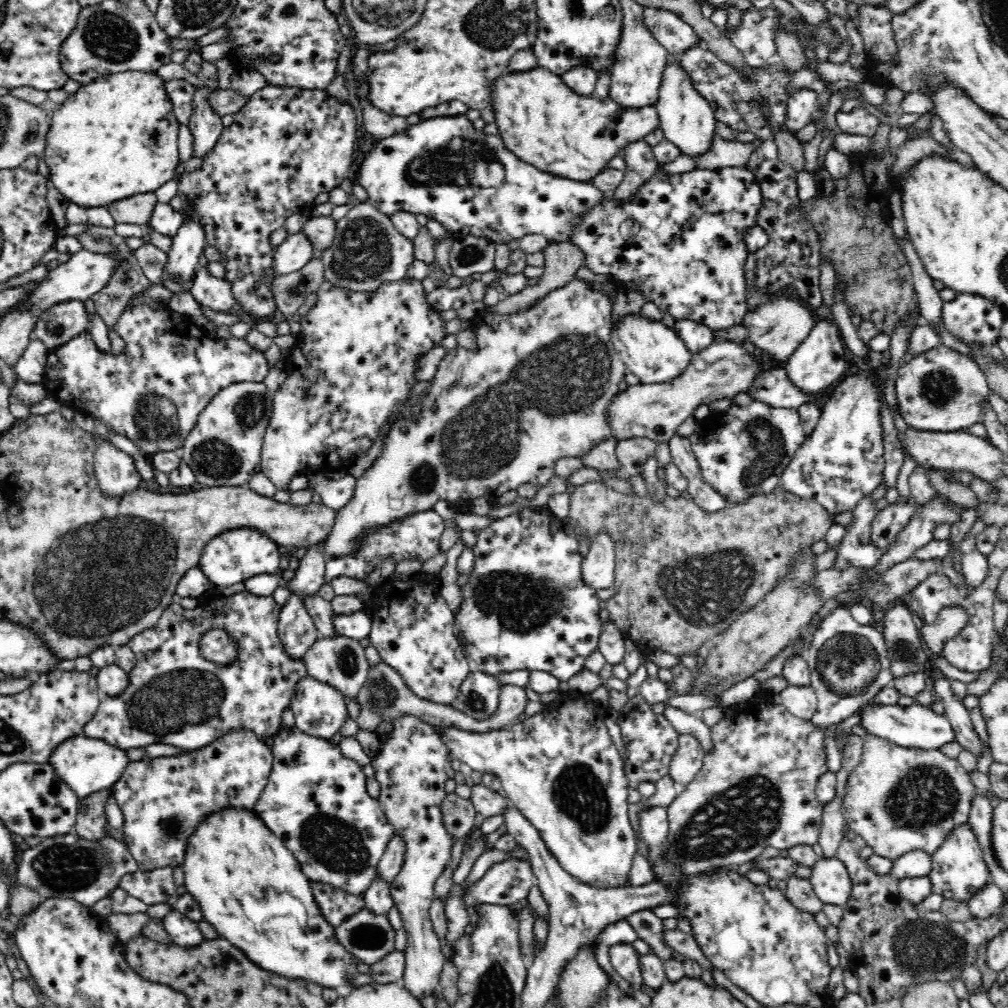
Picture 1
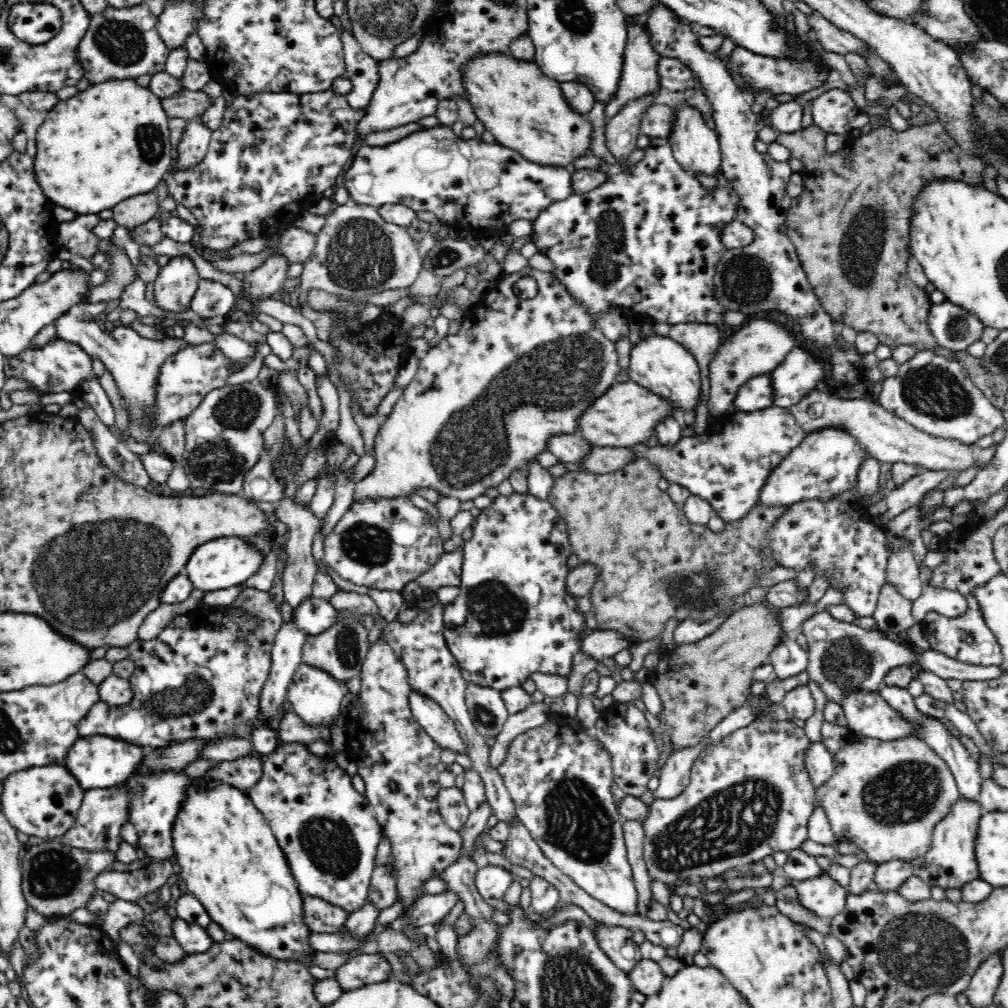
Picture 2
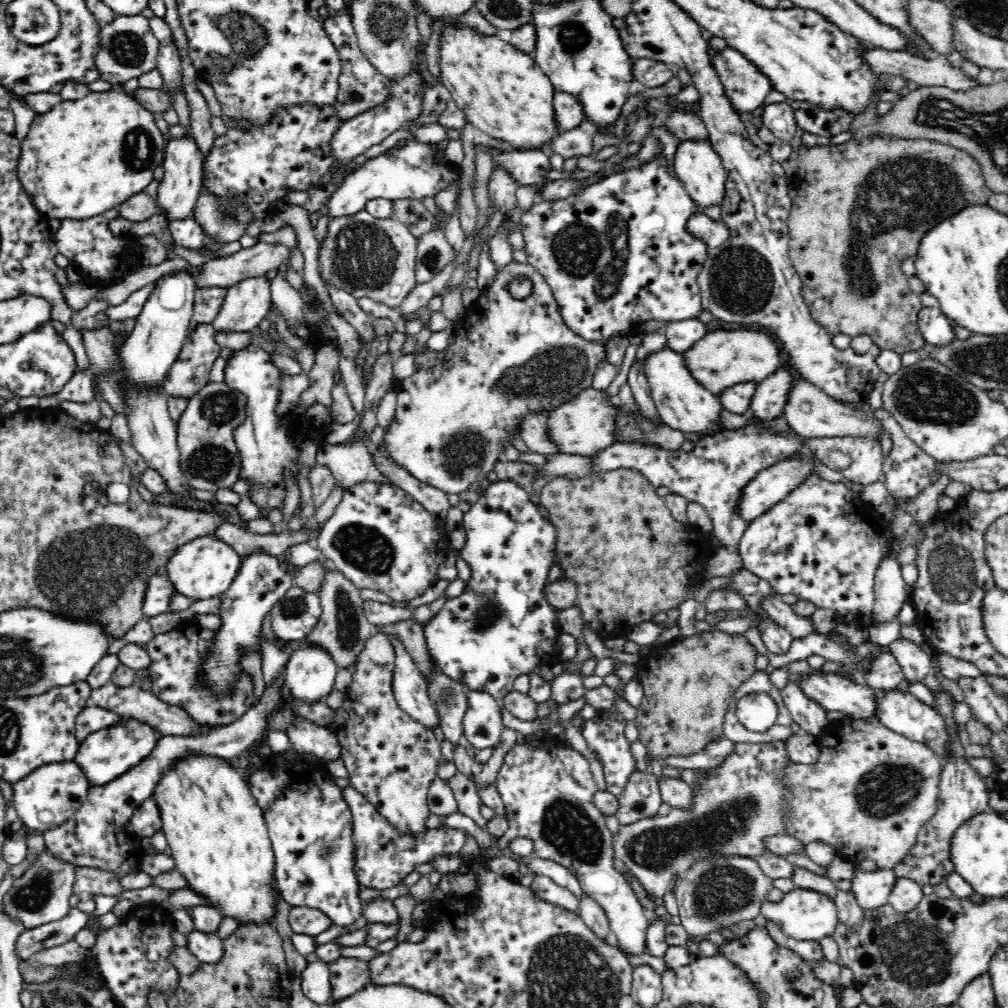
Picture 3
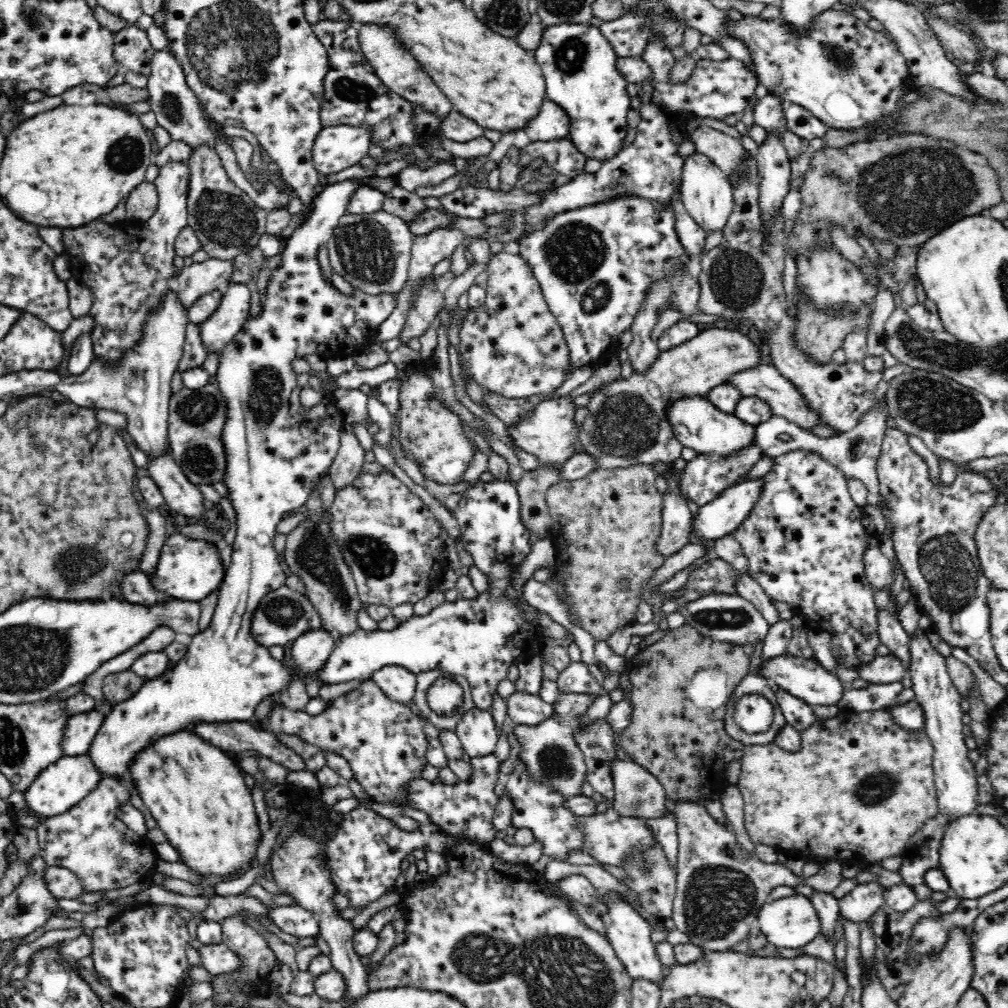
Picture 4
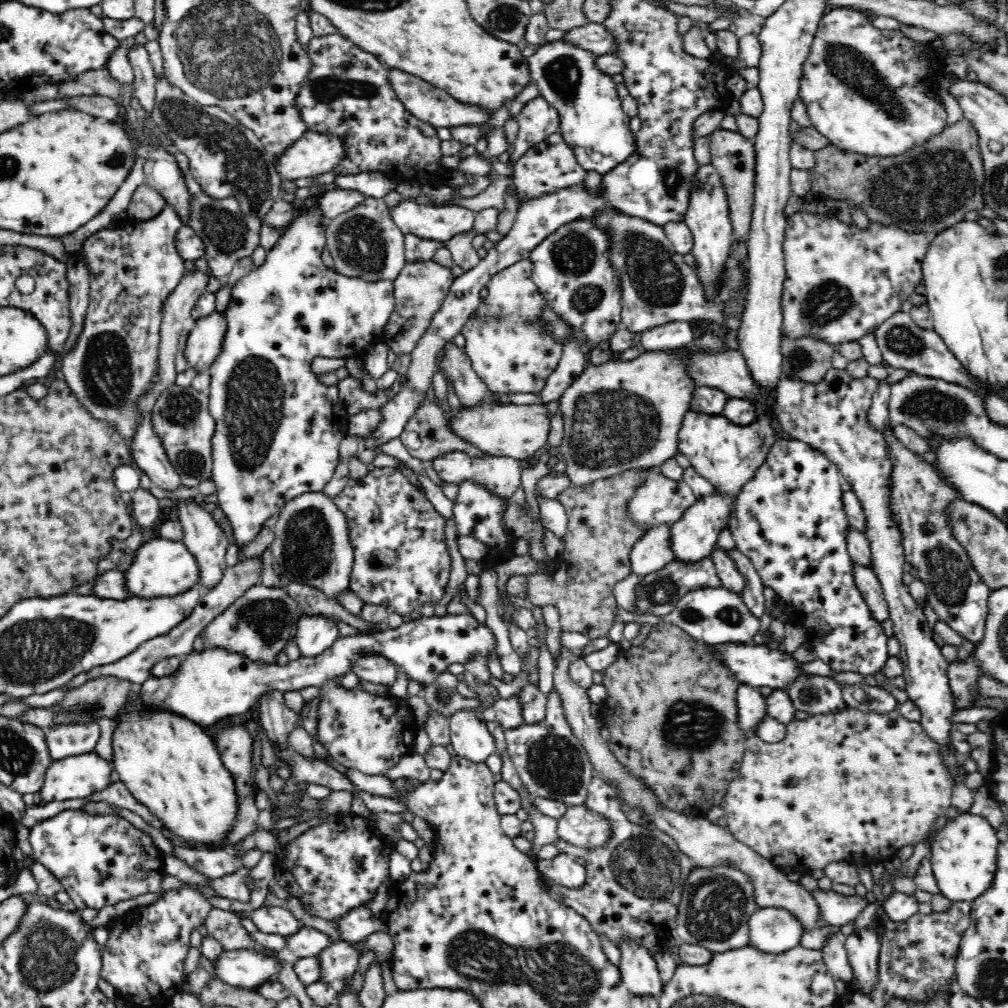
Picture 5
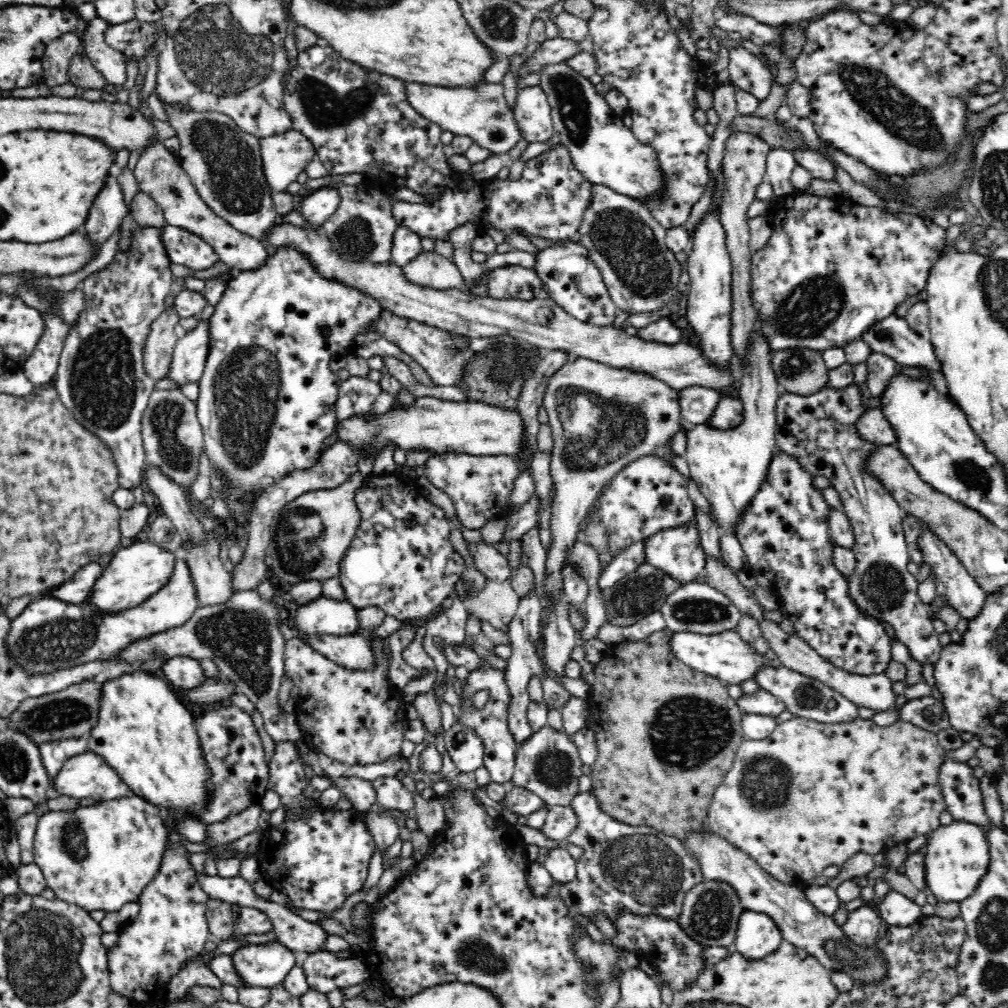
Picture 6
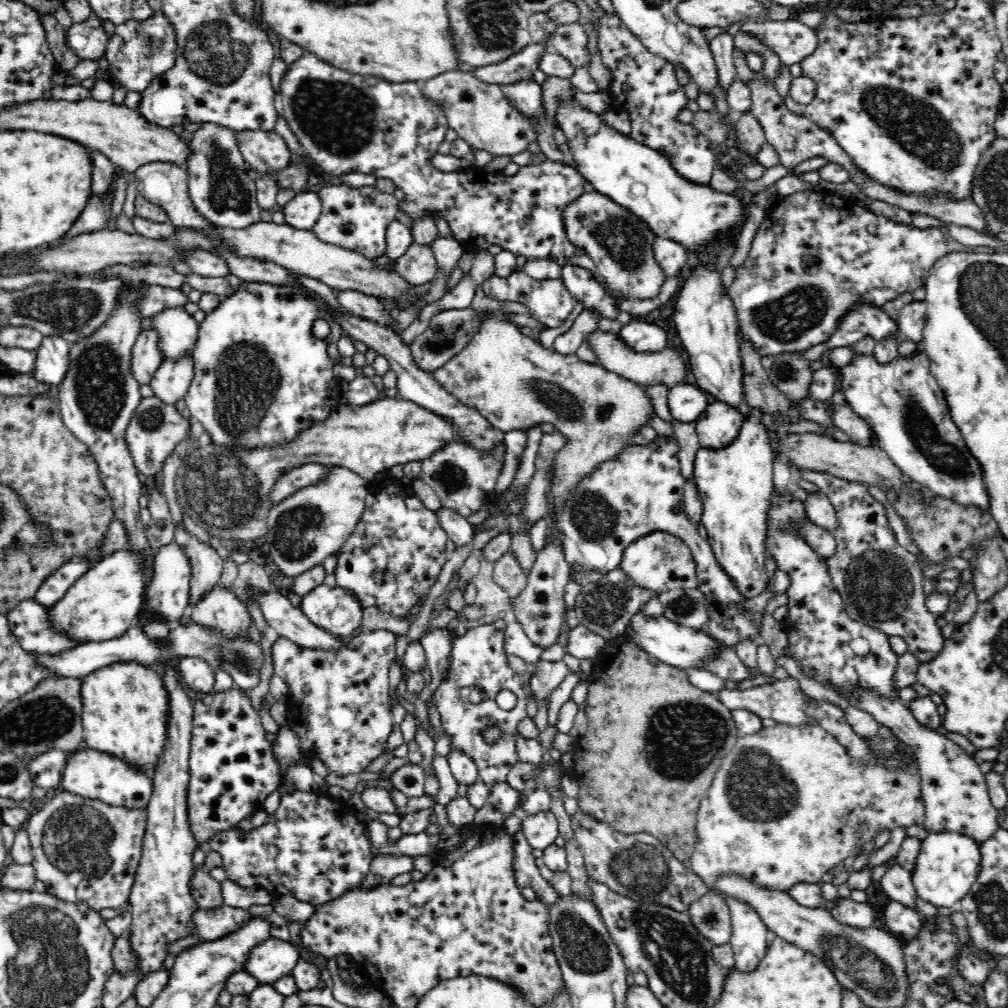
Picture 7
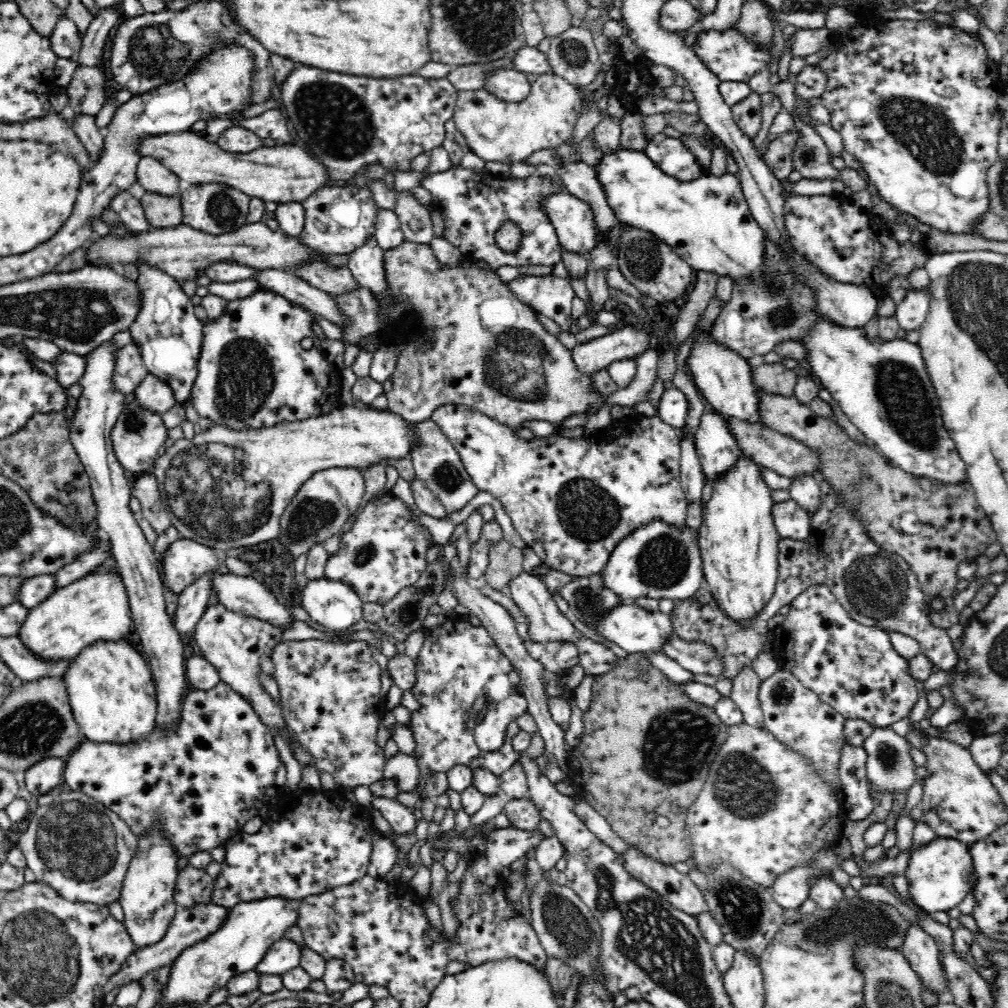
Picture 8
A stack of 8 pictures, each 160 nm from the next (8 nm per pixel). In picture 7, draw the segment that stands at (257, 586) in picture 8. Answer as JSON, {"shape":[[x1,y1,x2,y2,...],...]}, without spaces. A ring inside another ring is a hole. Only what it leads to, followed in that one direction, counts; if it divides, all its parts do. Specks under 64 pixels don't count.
{"shape":[[247,584,245,587,245,596,246,599,242,602,246,602,247,608,252,604,256,604,267,624,274,628,280,637,288,638,288,640,292,640,292,642,296,642,302,646,325,648,326,650,338,650,338,648,342,648,345,644,342,640,336,639,332,633,318,628,300,608,294,607,287,597,284,597,276,590,263,592,263,590]]}

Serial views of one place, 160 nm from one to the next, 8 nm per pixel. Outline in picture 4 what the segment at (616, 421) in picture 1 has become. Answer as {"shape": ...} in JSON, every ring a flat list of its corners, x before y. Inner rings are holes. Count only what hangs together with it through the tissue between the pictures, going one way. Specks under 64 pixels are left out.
{"shape":[[559,397,539,402,530,412,522,414,520,420,512,424,504,424,508,432,509,442,505,443,513,450,520,450,535,455,539,466,550,463,563,465,574,455,574,445,578,442,579,424,574,422,574,404,570,397]]}

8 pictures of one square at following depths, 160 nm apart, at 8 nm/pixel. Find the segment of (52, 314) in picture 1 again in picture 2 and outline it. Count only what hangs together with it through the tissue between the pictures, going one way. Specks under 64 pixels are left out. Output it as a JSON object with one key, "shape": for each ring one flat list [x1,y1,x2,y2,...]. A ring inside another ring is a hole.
{"shape":[[102,302,78,303,70,310,60,316,56,324,56,336,62,340,80,345,90,359,100,360,113,377,122,400,122,406,128,412,128,430,130,435,138,441,144,443,146,453,158,454,166,458,159,447,160,428,151,424,153,410,156,404,156,387,159,378,159,370,173,354,179,350,184,350,188,342,183,338,168,337,162,340,153,340,142,337,133,328,125,328,119,325,117,328,109,321,103,320,106,304]]}

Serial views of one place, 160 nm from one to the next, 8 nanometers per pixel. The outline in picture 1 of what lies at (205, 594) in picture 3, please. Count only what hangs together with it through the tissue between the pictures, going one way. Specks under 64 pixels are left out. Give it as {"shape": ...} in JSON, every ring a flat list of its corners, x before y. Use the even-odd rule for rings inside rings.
{"shape":[[238,527,215,536,201,552,198,567,216,591,231,585,246,582,259,574,279,574,284,567,284,560,278,551,279,545,264,533,248,527]]}

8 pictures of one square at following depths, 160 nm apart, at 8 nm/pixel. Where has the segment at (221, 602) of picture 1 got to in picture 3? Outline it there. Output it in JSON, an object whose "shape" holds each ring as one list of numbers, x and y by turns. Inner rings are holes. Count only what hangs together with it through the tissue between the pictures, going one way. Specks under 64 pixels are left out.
{"shape":[[183,620,170,631,158,633,152,640,146,642,144,647,152,659,152,664,148,670,137,672,136,677,138,681,145,676,150,678,152,680,151,692,157,698,164,703,183,708,196,723,200,723,200,725,230,725,232,722,240,720,248,712,248,709,253,707,253,677,247,676,247,674,238,676,238,684,232,690,234,694,230,694,226,698,215,698,209,690,205,690,201,686,197,669,201,666,208,642,212,638,214,638,214,630,201,628,197,621],[88,706,77,717,75,725,76,739,78,743,82,743,91,733,121,724,124,720,124,717,120,717,119,714,112,711,96,706]]}

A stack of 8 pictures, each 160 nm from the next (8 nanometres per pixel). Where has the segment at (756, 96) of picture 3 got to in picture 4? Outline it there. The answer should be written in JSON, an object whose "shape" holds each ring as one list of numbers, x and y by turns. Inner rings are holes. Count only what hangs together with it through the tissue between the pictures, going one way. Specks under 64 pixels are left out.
{"shape":[[654,30,652,36,648,36,648,42,646,42,642,54,638,57,650,67,650,76,644,82,636,84,634,88,634,92,636,92,636,96,639,99,638,108,641,114,641,123,637,125,639,131,630,146,624,147,609,161,604,161,596,174,579,174,563,186,546,191,540,203,521,210,525,214,524,230,514,242,505,243,504,252,517,253,518,247,522,244,524,238,528,238,530,233,534,231,542,230,546,226,546,222,550,222,554,216,558,216,562,212,570,212,570,210,578,210,578,208,586,208,586,206,596,206,596,204,606,204,610,200,618,200,618,197,640,197,641,200,650,200,665,206,665,208,674,210,674,196,676,196,676,192,680,193,682,167,684,166,685,158,679,155,679,145,673,141,672,133,667,130,674,122,682,122,682,120,675,121,673,114,684,113,689,117,711,117,714,119,730,116,730,114,738,115,739,112,742,112,748,106,748,98,755,96,754,88,759,82,756,74,746,69,744,65,740,65,742,62,732,58,719,62,714,60,700,61,684,82,673,82,670,78,670,73,677,59,672,55,671,49,665,45,659,30]]}

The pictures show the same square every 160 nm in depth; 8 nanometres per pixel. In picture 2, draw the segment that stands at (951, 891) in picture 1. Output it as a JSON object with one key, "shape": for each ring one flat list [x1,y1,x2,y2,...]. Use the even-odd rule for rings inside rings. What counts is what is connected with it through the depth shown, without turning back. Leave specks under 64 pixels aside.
{"shape":[[961,795,951,807,950,812,940,822,934,824,930,848,922,854,922,857,910,860,912,874,920,877,930,886,940,886,943,889,960,888,966,882,978,879,978,867,976,867,976,857,974,857,974,838,976,838,978,820,983,813,979,801,972,801]]}

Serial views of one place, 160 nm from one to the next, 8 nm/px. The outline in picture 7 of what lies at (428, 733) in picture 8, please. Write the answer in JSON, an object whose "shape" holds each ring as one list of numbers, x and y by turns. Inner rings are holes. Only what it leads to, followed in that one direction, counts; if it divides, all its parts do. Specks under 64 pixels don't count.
{"shape":[[500,619,490,624,480,624,474,628,467,628,463,635,452,633,452,644,450,644,450,663,449,666,441,673,441,684,433,695,433,702,436,711,440,713,440,721,442,724,442,735,447,735,452,742,449,745,450,751,462,751,466,756,470,757,479,772,479,780,489,784,490,782,504,782,510,772,510,769,518,761,517,740,519,733,517,725,527,718,527,703,524,700,524,690,522,686,518,686,516,682,516,672,510,668,508,664,508,653,504,648,505,622],[509,690,518,696,518,704,512,710,502,710,499,708,496,697,503,691],[496,725,504,731,504,738,500,742,494,744,486,744,482,737,482,730]]}

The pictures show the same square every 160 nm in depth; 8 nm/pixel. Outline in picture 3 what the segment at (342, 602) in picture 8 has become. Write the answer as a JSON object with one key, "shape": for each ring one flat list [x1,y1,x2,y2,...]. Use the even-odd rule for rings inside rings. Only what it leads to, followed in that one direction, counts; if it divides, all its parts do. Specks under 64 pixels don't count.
{"shape":[[301,642,287,660,285,671,285,694,286,698,294,698,306,703,314,704,325,702,329,692,334,689,336,678,336,663,321,646]]}

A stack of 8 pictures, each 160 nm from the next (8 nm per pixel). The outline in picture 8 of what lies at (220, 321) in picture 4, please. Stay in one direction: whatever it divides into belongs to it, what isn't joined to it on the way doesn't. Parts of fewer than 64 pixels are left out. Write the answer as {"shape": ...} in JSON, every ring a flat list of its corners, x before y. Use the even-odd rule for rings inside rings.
{"shape":[[150,373,144,376,142,382,138,383,133,394,134,403,159,415,170,410,176,403,170,386]]}

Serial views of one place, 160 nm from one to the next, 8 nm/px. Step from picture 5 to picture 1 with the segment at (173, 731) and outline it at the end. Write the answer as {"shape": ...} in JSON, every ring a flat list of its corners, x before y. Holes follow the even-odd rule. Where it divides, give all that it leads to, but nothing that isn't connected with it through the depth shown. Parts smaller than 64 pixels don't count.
{"shape":[[225,807,216,812,206,814,196,830,188,836,184,862,181,864,184,884,187,892,198,902,203,912,203,920,207,920,218,931,221,939,244,951,244,954,259,967,288,978,302,978,315,982,323,988,350,986,350,976,356,974,359,960,352,957,344,946,335,938,334,927,324,919,312,895,311,883,302,873,296,857,286,848,285,842,270,830,264,821,254,812,242,807],[266,892,270,896,288,894,296,910,284,910,284,916,272,916,266,922,250,920,242,910,242,898,254,898,256,902,264,902]]}

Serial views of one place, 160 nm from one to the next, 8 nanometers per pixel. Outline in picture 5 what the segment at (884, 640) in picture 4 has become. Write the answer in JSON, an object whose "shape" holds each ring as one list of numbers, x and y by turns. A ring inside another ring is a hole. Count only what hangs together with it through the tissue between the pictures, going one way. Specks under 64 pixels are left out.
{"shape":[[852,560,852,577,854,577,854,583,860,589,860,593,862,593,875,619,878,622,887,623,889,619,888,603,884,601,882,585,880,585,880,581,874,575,872,569]]}

